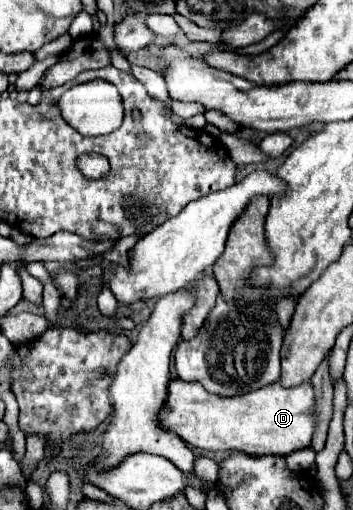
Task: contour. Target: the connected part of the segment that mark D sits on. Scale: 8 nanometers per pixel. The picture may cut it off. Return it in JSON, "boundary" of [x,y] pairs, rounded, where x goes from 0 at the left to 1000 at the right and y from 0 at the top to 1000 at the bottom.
{"boundary":[[[504,741],[476,753],[459,831],[550,878],[674,882],[708,894],[816,894],[878,875],[895,839],[890,765],[884,753],[805,761],[776,749],[686,776],[635,780],[584,769],[561,749],[521,749]]]}

